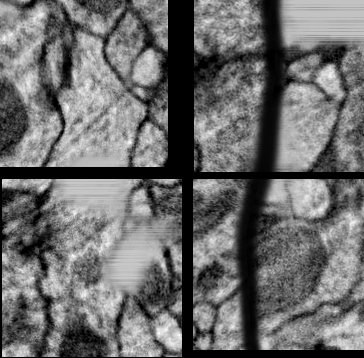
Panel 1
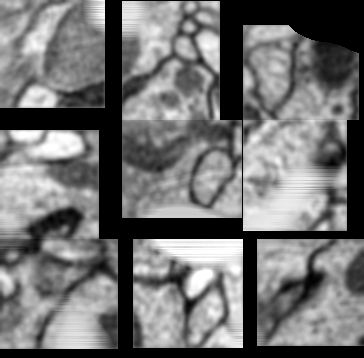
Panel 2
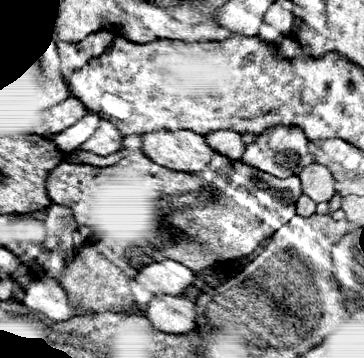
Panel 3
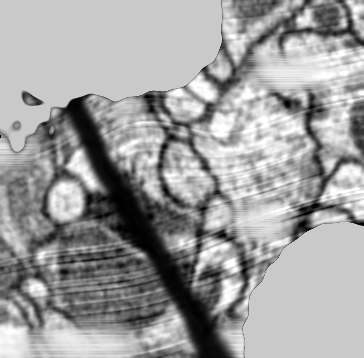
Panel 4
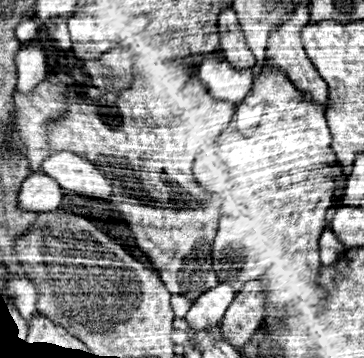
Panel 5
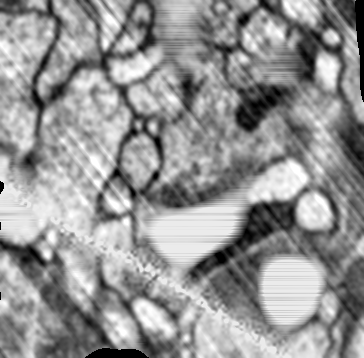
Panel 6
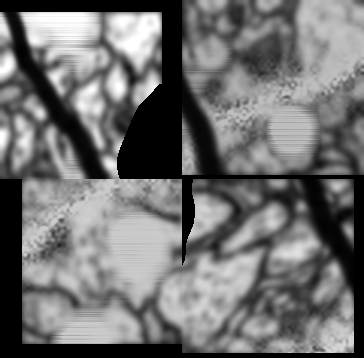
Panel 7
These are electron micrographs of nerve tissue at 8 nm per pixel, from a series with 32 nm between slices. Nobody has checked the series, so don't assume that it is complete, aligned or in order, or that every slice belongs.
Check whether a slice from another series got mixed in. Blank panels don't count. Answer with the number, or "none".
7

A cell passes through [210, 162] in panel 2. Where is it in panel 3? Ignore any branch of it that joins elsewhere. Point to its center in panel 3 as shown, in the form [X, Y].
[180, 151]

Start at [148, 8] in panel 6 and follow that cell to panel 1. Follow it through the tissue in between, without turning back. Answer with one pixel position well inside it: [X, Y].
[130, 38]

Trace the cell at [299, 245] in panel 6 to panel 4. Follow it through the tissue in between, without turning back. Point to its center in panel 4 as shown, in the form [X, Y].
[108, 292]

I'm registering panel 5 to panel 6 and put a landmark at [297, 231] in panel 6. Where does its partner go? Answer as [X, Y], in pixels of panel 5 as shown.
[55, 214]

